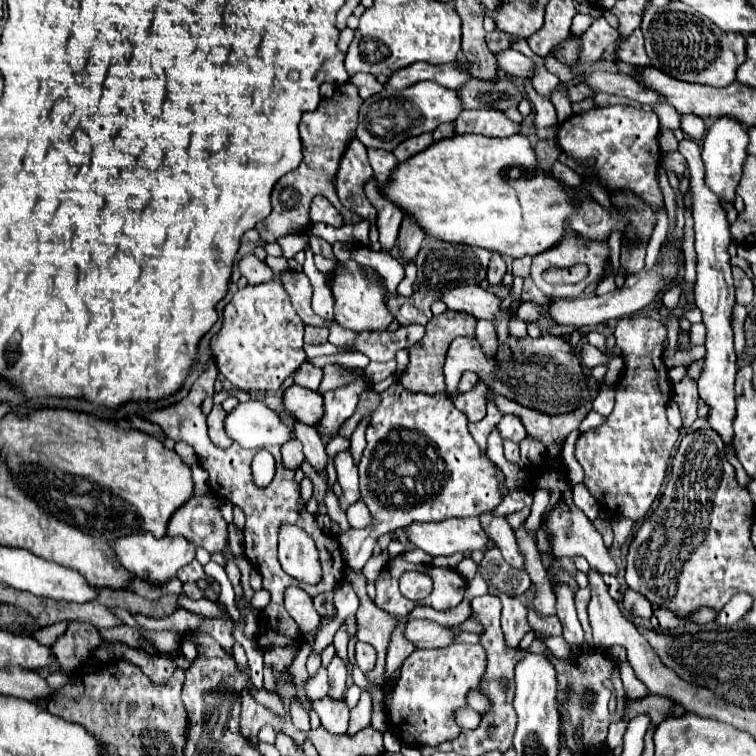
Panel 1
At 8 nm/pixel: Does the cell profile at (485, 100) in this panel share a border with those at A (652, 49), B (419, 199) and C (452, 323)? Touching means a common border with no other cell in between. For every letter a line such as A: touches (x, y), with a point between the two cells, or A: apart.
A: apart
B: apart
C: apart

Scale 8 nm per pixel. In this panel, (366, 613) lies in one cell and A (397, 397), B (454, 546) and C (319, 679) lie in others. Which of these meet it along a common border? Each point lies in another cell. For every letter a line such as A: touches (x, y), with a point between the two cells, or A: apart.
A: touches (355, 572)
B: apart
C: apart

